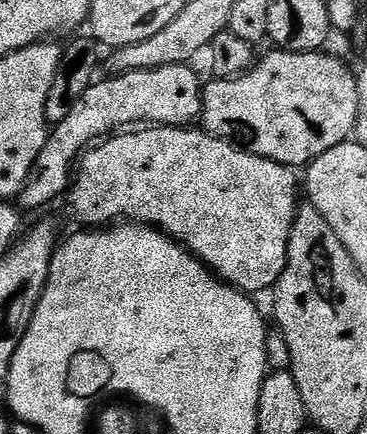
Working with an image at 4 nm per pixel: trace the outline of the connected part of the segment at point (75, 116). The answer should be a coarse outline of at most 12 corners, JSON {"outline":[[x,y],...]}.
{"outline":[[190,64],[95,79],[51,131],[21,207],[65,197],[80,157],[131,126],[190,126]]}

